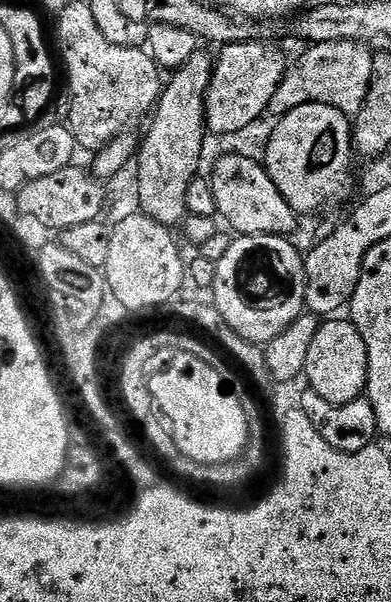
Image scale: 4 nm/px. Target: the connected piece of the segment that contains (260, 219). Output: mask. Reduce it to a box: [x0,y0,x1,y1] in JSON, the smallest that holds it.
[209,153,297,235]

